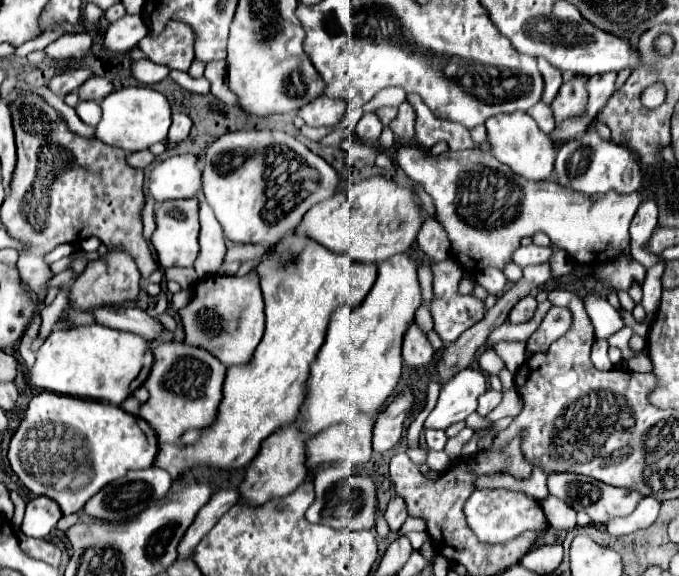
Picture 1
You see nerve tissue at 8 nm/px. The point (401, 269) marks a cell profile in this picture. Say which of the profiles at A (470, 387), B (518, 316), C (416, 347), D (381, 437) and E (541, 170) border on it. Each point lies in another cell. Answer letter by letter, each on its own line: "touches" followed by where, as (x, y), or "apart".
A: apart
B: apart
C: touches (403, 341)
D: touches (384, 406)
E: apart

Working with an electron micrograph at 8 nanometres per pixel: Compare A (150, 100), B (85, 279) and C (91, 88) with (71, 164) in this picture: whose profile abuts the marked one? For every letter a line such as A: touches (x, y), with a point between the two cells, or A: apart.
A: touches (111, 145)
B: touches (132, 257)
C: apart

